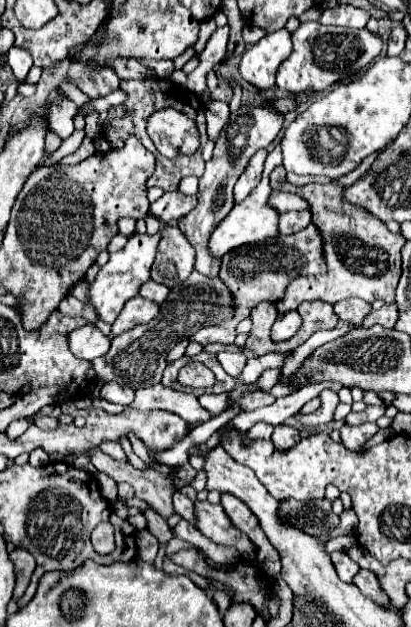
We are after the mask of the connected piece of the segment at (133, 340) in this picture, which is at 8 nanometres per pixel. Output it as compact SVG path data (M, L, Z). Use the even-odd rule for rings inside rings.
M193 271L185 283L171 289L167 301L161 305L159 317L153 319L153 323L137 325L123 335L113 337L109 353L105 357L93 361L97 379L103 383L115 381L115 383L127 385L131 389L141 389L141 387L149 387L153 383L161 383L161 375L167 365L165 357L167 357L169 349L175 347L175 343L185 339L185 329L187 329L187 337L191 337L201 327L217 325L233 315L231 307L233 307L231 293L219 277L211 279L211 277L201 275L199 271Z

